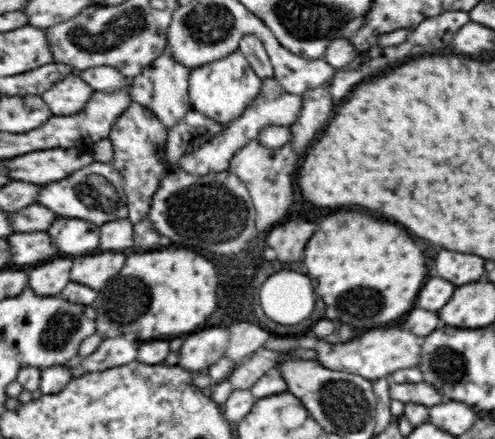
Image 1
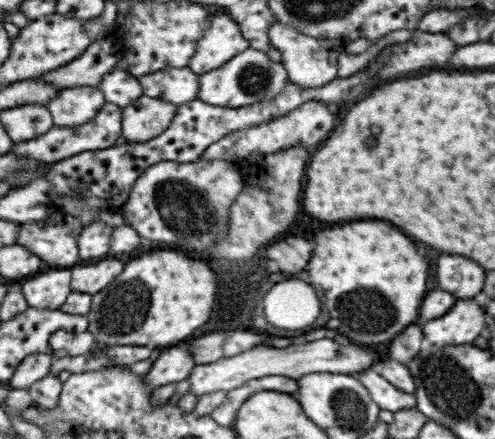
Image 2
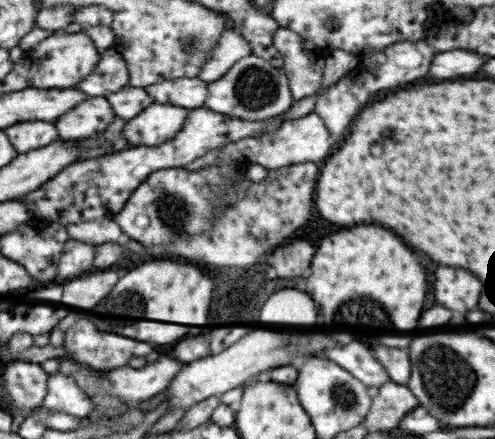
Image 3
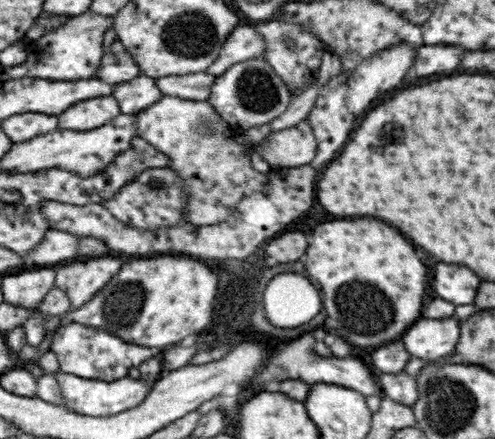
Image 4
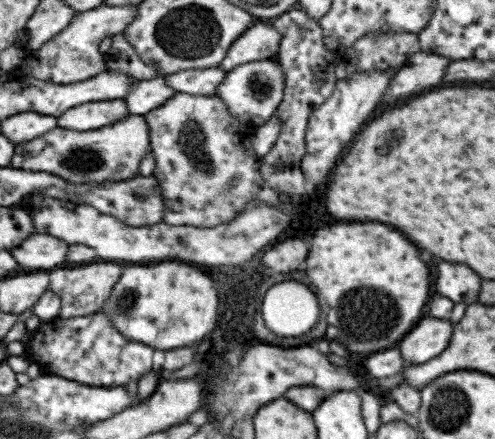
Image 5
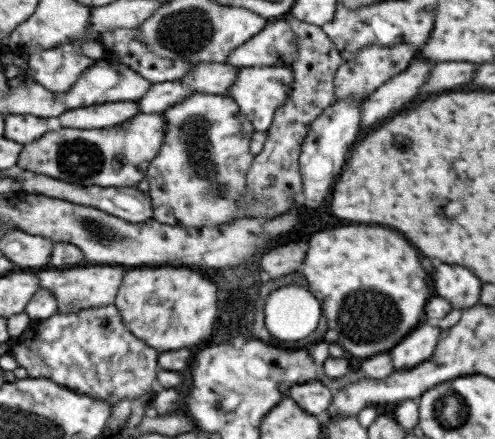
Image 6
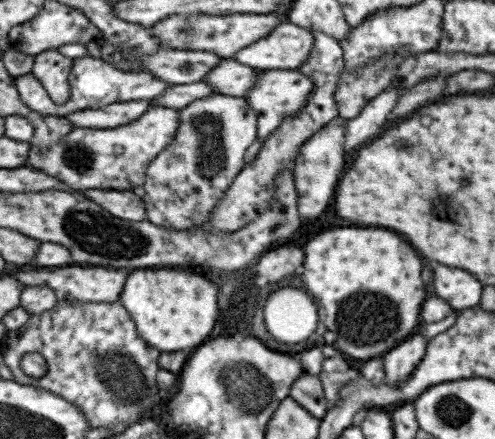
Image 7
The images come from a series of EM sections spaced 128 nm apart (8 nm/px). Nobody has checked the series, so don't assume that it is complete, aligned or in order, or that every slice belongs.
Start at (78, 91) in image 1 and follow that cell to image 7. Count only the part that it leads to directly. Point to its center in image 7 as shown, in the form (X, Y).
(123, 113)

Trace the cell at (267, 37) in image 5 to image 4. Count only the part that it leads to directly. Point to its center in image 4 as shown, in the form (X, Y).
(244, 42)

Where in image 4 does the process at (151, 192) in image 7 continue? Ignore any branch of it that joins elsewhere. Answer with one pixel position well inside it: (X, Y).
(217, 172)

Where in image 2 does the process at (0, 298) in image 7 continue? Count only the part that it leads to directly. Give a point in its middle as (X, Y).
(50, 291)

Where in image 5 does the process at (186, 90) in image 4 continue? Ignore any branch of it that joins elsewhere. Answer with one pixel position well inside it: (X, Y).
(191, 82)

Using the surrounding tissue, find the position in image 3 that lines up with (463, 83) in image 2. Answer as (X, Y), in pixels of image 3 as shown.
(461, 87)

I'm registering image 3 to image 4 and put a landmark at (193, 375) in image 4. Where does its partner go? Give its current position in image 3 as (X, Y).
(197, 371)

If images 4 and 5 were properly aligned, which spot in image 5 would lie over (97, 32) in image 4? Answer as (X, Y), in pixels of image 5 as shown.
(96, 31)

